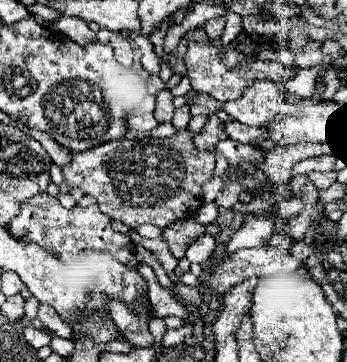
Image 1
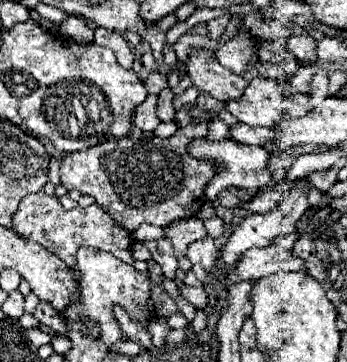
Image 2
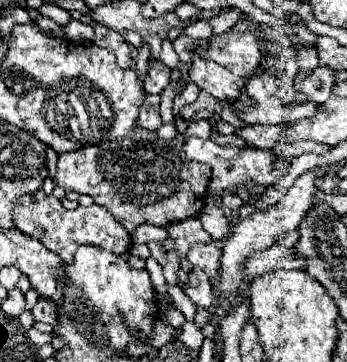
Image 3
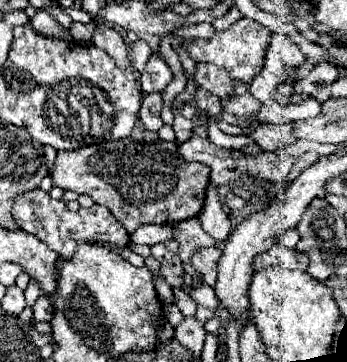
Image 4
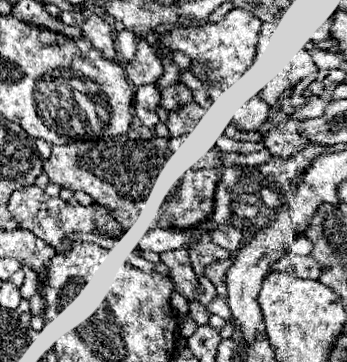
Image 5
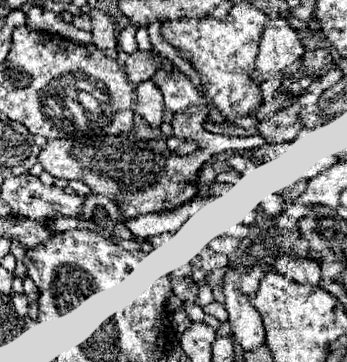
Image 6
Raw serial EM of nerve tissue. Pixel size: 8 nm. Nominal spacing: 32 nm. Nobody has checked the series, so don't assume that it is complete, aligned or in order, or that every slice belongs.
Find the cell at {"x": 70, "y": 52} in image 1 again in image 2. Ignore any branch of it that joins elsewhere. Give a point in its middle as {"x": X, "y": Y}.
{"x": 75, "y": 95}

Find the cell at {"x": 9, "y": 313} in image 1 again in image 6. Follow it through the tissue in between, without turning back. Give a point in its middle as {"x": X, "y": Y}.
{"x": 1, "y": 278}

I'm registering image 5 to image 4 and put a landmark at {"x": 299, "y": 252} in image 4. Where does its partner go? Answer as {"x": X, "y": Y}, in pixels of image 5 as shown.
{"x": 310, "y": 261}

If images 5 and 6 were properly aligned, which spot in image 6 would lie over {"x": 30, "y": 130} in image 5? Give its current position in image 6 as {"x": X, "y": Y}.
{"x": 32, "y": 128}

